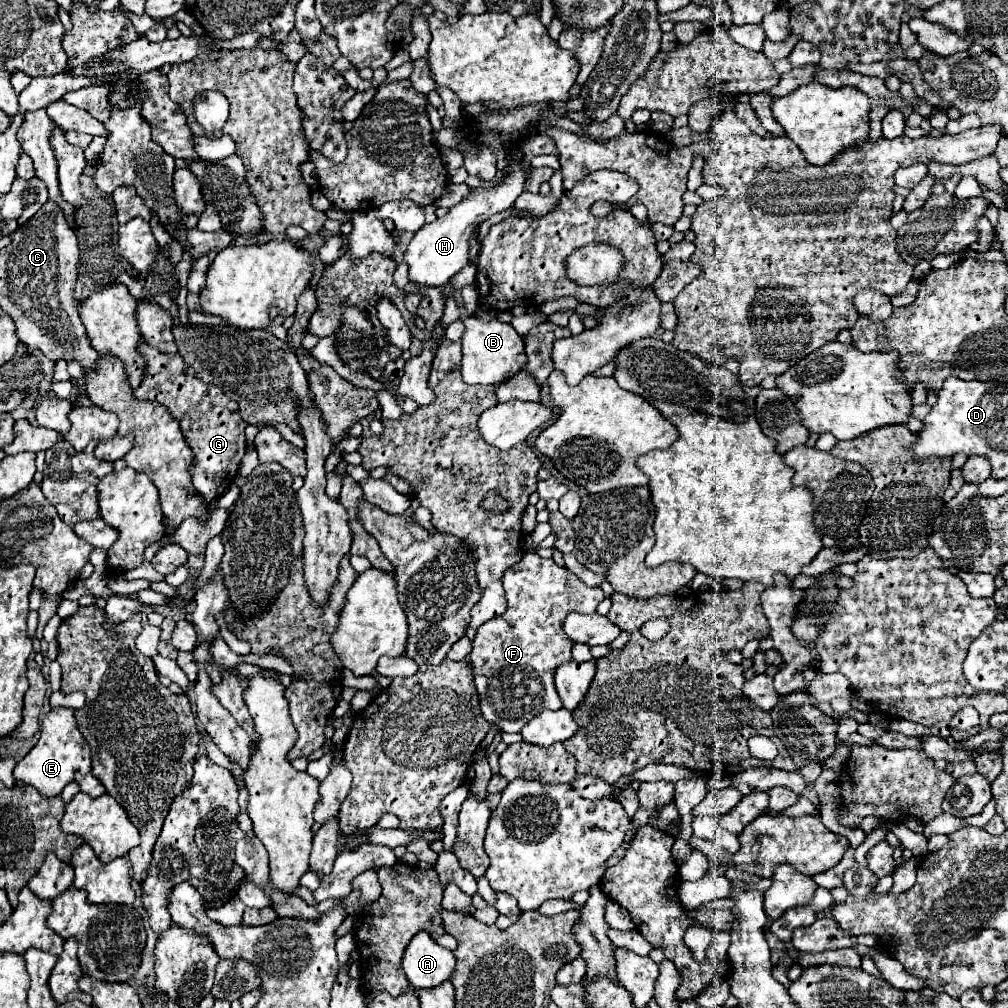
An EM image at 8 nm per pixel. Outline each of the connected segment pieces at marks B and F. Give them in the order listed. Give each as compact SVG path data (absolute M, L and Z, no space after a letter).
M469 316L465 322L465 334L461 338L463 344L463 380L465 384L491 384L499 386L501 382L513 378L527 364L523 338L515 332L511 324L499 322L497 318L483 322L475 316Z
M525 552L521 562L509 568L503 576L503 586L507 592L507 610L503 616L487 620L479 626L473 642L473 652L469 656L475 672L475 686L481 700L481 712L489 724L499 726L503 732L519 732L525 722L543 710L559 710L563 708L561 698L553 684L555 668L561 662L571 660L573 640L563 632L563 620L569 612L593 614L597 604L605 598L601 588L585 586L575 574L559 568L553 560L545 560L537 556L537 552Z

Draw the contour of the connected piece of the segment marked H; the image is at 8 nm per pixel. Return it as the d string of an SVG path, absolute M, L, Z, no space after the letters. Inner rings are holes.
M511 160L509 172L505 174L501 184L495 186L479 186L471 188L469 196L465 196L457 206L449 208L449 212L443 218L437 218L435 222L423 226L411 240L405 262L409 264L409 278L417 284L427 286L445 286L467 262L469 262L469 240L475 236L477 226L491 218L497 212L509 210L517 196L525 190L527 174L523 168L523 160Z

